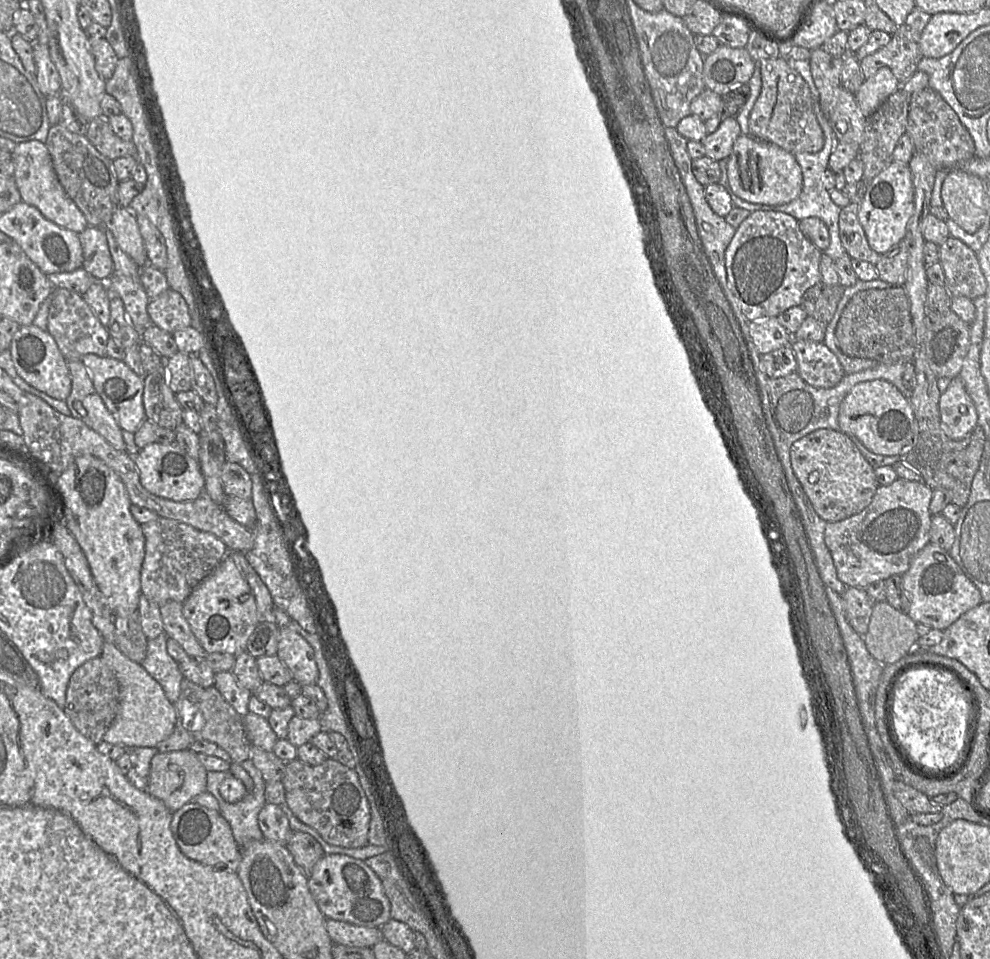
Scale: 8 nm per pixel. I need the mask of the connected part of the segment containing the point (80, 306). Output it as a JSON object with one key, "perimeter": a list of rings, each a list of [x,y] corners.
{"perimeter":[[[54,288],[51,295],[47,331],[55,339],[65,360],[67,362],[81,361],[82,357],[87,354],[108,357],[106,346],[110,335],[91,307],[83,300],[82,295],[64,288]]]}

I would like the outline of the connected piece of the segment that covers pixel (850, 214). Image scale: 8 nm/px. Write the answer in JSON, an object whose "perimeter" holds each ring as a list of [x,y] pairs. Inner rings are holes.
{"perimeter":[[[858,201],[841,208],[839,214],[839,236],[846,254],[851,259],[862,260],[876,265],[880,255],[868,244],[865,232],[858,220]]]}

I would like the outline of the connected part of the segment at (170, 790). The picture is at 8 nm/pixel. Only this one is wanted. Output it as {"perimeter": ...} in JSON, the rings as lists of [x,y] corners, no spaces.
{"perimeter":[[[190,749],[157,753],[151,760],[146,791],[161,800],[174,813],[206,791],[207,772],[198,760],[197,753]]]}

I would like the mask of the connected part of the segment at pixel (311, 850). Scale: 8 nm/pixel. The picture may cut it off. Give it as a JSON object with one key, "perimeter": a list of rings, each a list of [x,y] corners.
{"perimeter":[[[292,831],[285,845],[296,865],[307,877],[315,864],[325,855],[319,842],[302,831]]]}

